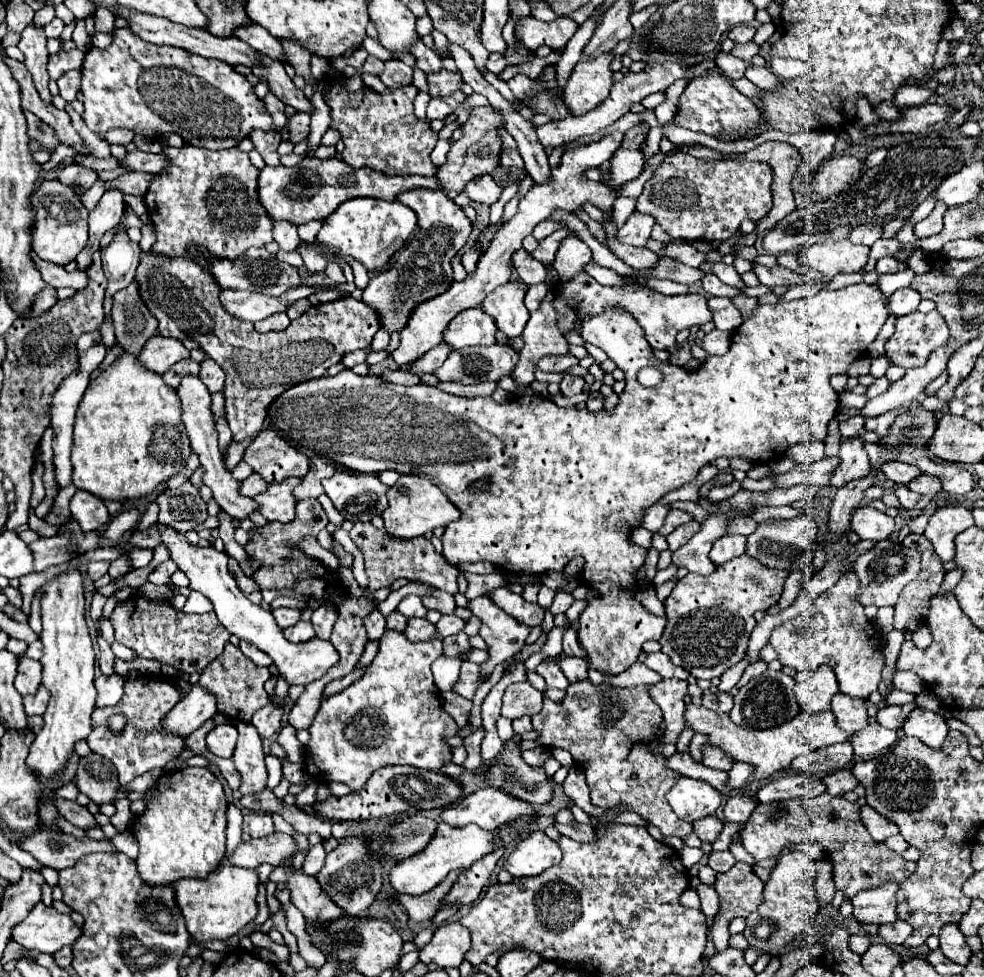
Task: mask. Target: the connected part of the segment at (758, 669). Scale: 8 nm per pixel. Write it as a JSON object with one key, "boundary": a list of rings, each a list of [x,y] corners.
{"boundary":[[[759,661],[753,664],[750,664],[744,671],[742,677],[736,684],[736,687],[739,689],[746,685],[750,679],[753,679],[754,677],[757,677],[758,675],[762,674],[762,671],[765,671],[768,667],[768,664]]]}

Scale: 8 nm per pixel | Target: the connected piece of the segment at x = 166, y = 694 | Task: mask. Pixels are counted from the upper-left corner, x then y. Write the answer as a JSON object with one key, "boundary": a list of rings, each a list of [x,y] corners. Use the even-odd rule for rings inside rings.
{"boundary":[[[142,675],[138,681],[124,685],[124,697],[118,705],[94,711],[92,733],[86,737],[86,743],[94,753],[110,759],[118,769],[120,783],[128,785],[132,779],[136,779],[146,771],[166,767],[184,749],[184,739],[170,739],[170,735],[162,735],[162,725],[160,725],[162,715],[166,715],[166,711],[170,711],[170,707],[174,707],[174,703],[178,701],[180,693],[174,681],[170,683],[162,675],[158,677]],[[114,713],[126,717],[126,727],[120,733],[108,729],[108,719]]]}

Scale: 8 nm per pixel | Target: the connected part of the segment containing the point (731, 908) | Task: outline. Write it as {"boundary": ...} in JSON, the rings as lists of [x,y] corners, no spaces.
{"boundary":[[[736,863],[730,871],[718,875],[714,887],[720,895],[720,913],[711,928],[711,935],[717,952],[721,952],[729,947],[730,921],[734,917],[746,917],[760,907],[764,883],[754,875],[750,865]]]}

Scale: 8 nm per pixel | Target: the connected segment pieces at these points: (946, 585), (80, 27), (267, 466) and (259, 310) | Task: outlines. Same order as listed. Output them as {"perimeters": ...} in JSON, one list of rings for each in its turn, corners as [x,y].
{"perimeters":[[[[956,567],[956,569],[950,571],[950,573],[946,573],[946,577],[944,577],[938,593],[948,593],[948,591],[952,591],[952,589],[958,585],[958,581],[962,579],[962,573],[964,573],[964,571],[960,571],[960,567]]],[[[76,19],[76,29],[74,29],[72,39],[74,39],[74,43],[80,51],[86,51],[90,47],[90,35],[86,33],[86,27],[84,27],[82,19]]],[[[274,429],[262,431],[244,451],[244,461],[266,483],[280,483],[288,477],[304,477],[310,459],[290,447]]],[[[296,287],[286,291],[286,295],[274,299],[274,297],[266,297],[266,295],[258,295],[252,291],[238,291],[238,289],[220,289],[220,301],[222,307],[236,319],[242,321],[260,321],[266,319],[274,313],[286,311],[288,305],[292,305],[294,301],[302,299],[302,297],[310,297],[312,295],[312,287]]]]}

